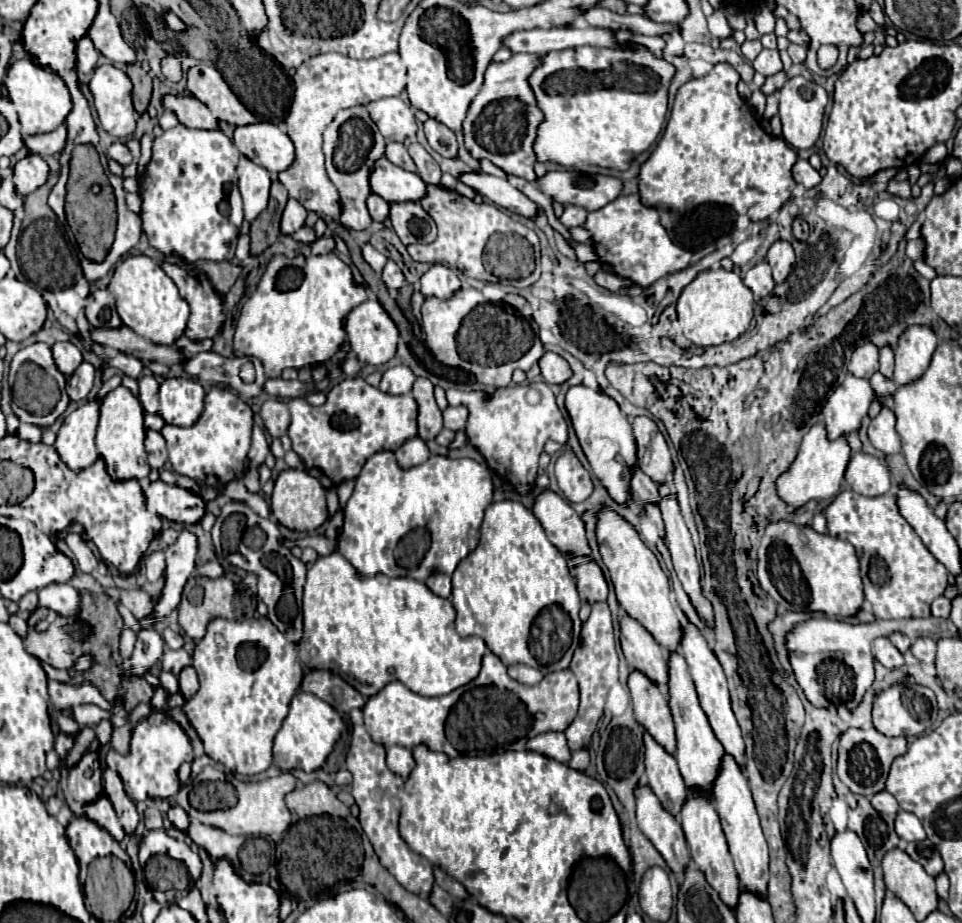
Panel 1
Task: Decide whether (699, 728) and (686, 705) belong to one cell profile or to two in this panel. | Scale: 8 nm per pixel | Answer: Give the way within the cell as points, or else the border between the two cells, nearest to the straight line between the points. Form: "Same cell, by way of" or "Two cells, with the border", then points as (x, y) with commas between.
Same cell, by way of (694, 719)

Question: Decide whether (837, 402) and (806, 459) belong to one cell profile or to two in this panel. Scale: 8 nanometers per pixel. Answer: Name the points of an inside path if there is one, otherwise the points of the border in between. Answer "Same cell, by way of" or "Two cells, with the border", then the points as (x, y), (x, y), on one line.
Two cells, with the border (822, 421), (826, 424), (827, 436), (829, 437), (829, 440), (836, 440), (841, 436), (847, 435)

